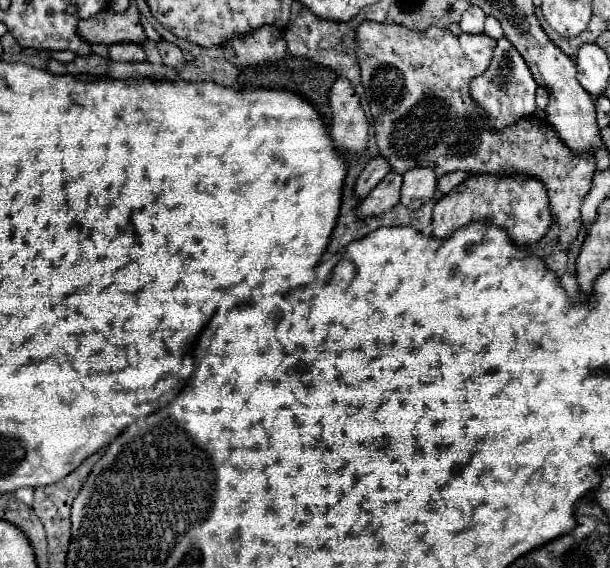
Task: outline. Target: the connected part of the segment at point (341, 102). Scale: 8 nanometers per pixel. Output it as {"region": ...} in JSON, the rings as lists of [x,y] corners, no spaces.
{"region":[[[339,76],[329,94],[331,104],[331,136],[337,148],[353,154],[363,154],[367,148],[369,122],[361,108],[361,100],[349,80]]]}

